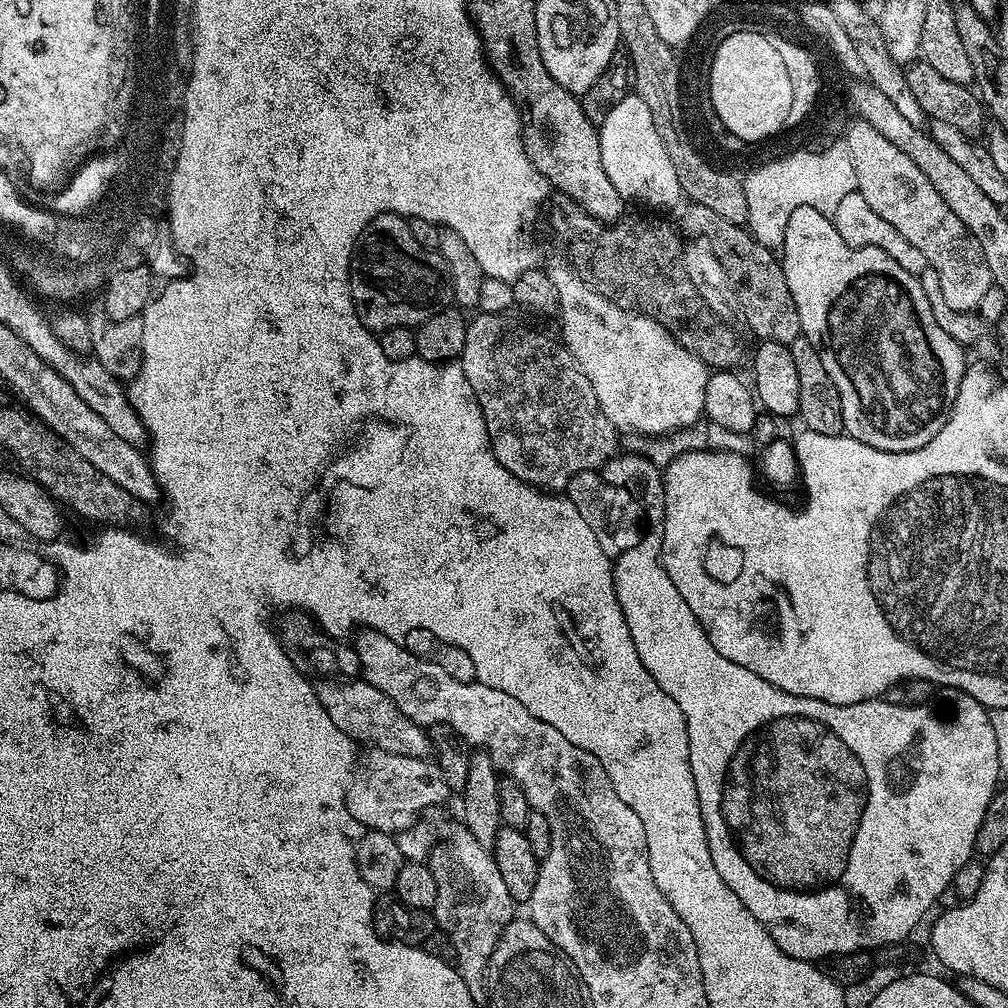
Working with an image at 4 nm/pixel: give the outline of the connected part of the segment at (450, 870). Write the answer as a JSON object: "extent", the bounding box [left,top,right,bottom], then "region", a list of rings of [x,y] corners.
{"extent":[430,826,514,1002],"region":[[[457,826],[449,834],[448,845],[441,852],[431,853],[430,867],[438,886],[434,909],[437,929],[445,932],[454,946],[454,964],[460,979],[466,982],[469,996],[477,1002],[483,1001],[488,963],[498,946],[502,930],[506,930],[514,918],[513,913],[508,913],[513,910],[514,902],[504,900],[506,886],[502,883],[502,874],[496,872],[491,851],[463,826]]]}

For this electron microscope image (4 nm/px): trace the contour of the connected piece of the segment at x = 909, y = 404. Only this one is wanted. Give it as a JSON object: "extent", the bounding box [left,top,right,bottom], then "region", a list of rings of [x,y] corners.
{"extent":[782,206,965,452],"region":[[[798,206],[786,222],[782,263],[786,274],[786,286],[794,294],[794,306],[798,306],[800,330],[818,350],[830,382],[838,386],[838,398],[842,398],[844,432],[866,446],[874,446],[883,452],[913,452],[948,421],[958,386],[964,377],[965,349],[938,322],[934,322],[934,310],[926,302],[926,294],[920,285],[920,277],[912,276],[890,254],[882,254],[877,248],[855,248],[838,235],[831,219],[814,206]]]}

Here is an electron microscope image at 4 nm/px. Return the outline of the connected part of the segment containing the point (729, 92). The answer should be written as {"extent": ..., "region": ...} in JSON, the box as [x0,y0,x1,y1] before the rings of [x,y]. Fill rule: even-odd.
{"extent":[709,34,794,137],"region":[[[732,34],[718,46],[709,88],[713,108],[729,132],[744,137],[763,135],[794,110],[792,76],[783,55],[777,41],[762,34]]]}

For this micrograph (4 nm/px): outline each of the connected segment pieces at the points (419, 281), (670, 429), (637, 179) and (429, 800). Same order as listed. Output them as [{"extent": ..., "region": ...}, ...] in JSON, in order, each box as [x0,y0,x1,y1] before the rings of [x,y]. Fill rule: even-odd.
[{"extent":[348,212,452,334],"region":[[[387,212],[374,218],[358,238],[352,252],[352,267],[348,269],[348,285],[356,313],[368,331],[379,334],[391,328],[415,329],[426,318],[438,314],[452,300],[452,284],[448,281],[448,271],[439,251],[424,248],[414,234],[410,234],[407,219]]]},{"extent":[551,266,710,438],"region":[[[561,266],[557,272],[551,273],[551,277],[558,286],[560,295],[558,320],[572,331],[572,336],[563,337],[564,347],[569,352],[588,352],[588,372],[600,372],[598,396],[620,396],[620,420],[636,416],[633,433],[659,438],[675,434],[681,429],[689,429],[699,421],[696,419],[704,416],[706,382],[710,375],[707,364],[703,364],[694,354],[690,354],[690,350],[681,346],[661,324],[640,312],[631,312],[610,302],[595,288],[589,288],[588,283],[577,276],[571,268]]]},{"extent":[598,94,682,209],"region":[[[624,94],[620,101],[613,103],[598,126],[600,149],[602,150],[602,167],[614,182],[614,190],[623,196],[625,201],[645,204],[645,209],[672,208],[682,200],[678,173],[674,171],[674,162],[658,138],[650,106],[642,102],[635,94]]]},{"extent":[346,748,450,834],"region":[[[372,748],[369,753],[365,760],[363,757],[354,779],[346,788],[348,812],[352,815],[353,820],[358,821],[365,829],[389,834],[401,832],[413,827],[412,815],[415,812],[420,812],[423,808],[436,808],[447,796],[450,796],[450,789],[444,776],[431,759],[406,758],[402,754],[384,752],[381,748]]]}]

